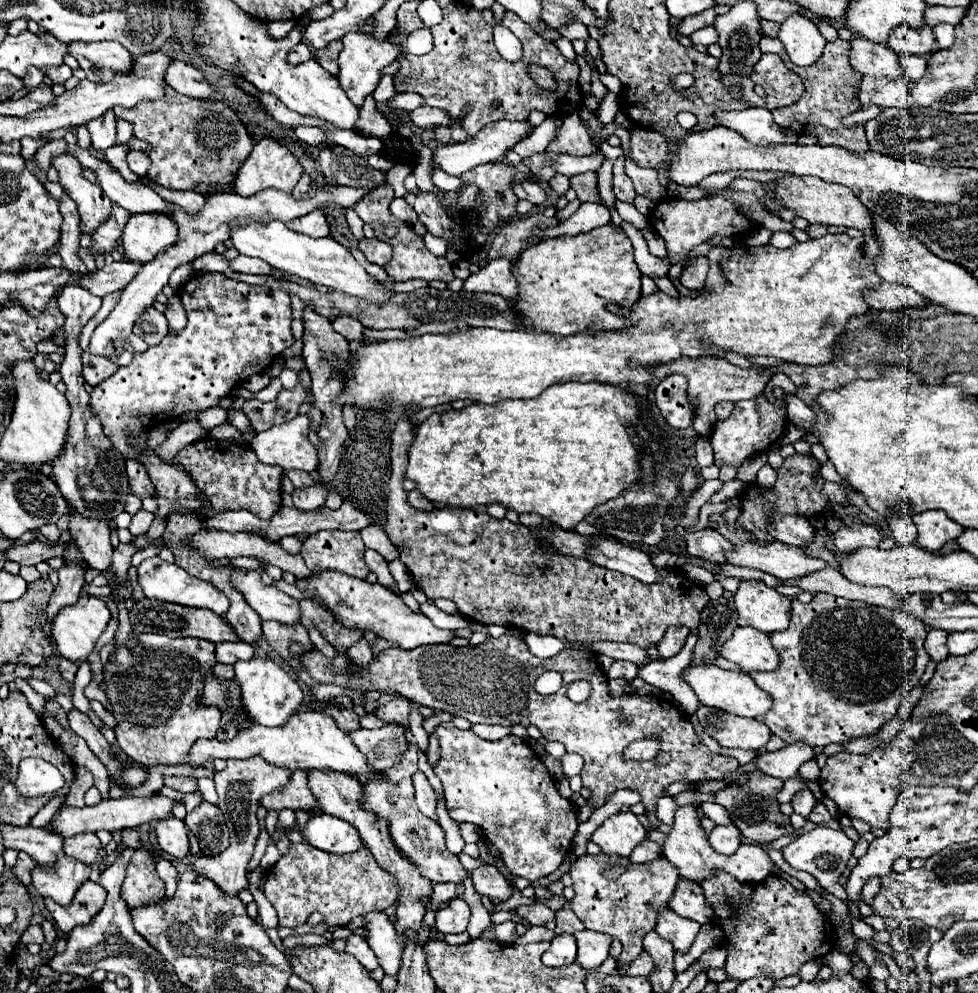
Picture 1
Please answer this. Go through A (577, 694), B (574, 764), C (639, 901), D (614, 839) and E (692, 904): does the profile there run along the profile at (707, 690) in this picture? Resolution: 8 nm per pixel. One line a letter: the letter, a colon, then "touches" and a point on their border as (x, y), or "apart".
A: apart
B: apart
C: apart
D: apart
E: apart

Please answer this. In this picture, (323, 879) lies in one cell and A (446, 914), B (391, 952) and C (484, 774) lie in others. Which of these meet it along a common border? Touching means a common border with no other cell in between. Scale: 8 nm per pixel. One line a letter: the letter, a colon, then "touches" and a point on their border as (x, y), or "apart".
A: apart
B: touches (373, 911)
C: apart

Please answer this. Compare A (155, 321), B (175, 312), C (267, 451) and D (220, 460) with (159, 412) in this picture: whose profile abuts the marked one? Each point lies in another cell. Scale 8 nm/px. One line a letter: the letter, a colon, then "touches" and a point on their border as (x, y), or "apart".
A: touches (160, 340)
B: touches (185, 314)
C: apart
D: apart

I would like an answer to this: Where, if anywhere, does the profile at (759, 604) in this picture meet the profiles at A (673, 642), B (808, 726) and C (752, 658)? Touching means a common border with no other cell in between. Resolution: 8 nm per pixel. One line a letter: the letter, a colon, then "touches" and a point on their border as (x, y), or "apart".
A: apart
B: touches (789, 620)
C: touches (754, 627)

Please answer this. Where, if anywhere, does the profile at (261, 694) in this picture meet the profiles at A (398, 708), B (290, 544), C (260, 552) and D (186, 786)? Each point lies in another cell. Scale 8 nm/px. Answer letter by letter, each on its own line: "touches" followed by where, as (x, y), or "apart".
A: apart
B: apart
C: apart
D: apart

